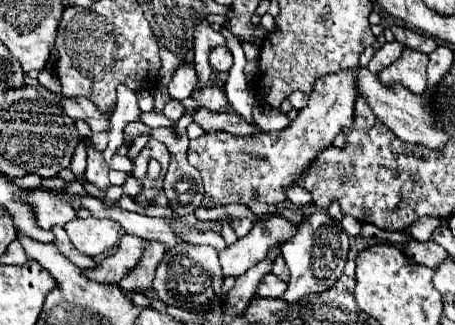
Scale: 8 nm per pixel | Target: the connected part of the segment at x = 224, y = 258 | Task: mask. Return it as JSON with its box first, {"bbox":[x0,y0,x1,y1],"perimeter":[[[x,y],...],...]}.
{"bbox":[220,207,300,277],"perimeter":[[[272,207],[268,221],[258,221],[246,237],[238,239],[234,245],[228,245],[220,253],[224,277],[240,277],[244,271],[266,259],[276,243],[282,247],[288,243],[288,239],[292,239],[292,235],[296,235],[296,227],[300,225],[288,221],[278,213],[276,207]]]}

